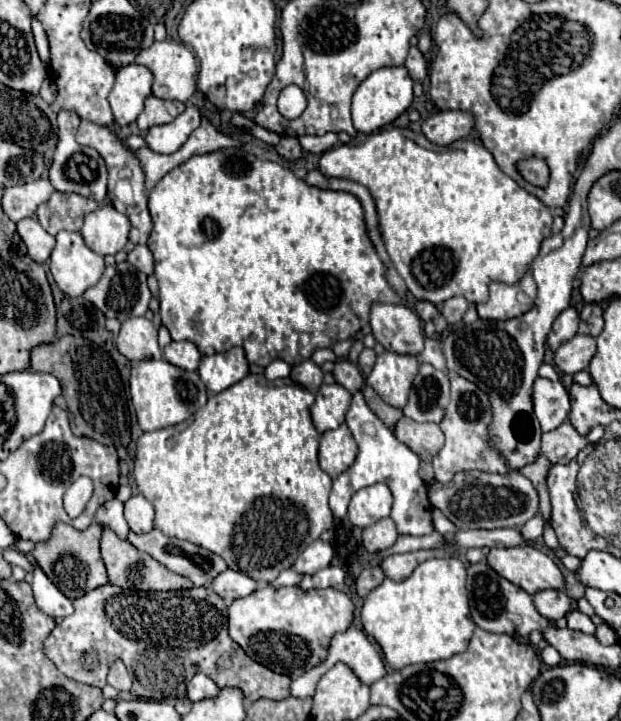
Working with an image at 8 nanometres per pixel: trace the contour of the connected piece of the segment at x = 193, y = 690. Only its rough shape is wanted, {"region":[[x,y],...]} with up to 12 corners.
{"region":[[205,674],[187,682],[187,698],[199,702],[219,694],[219,686]]}

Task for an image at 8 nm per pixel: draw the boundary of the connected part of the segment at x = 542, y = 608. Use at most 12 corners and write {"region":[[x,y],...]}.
{"region":[[541,590],[533,604],[547,620],[571,610],[571,600],[559,590]]}

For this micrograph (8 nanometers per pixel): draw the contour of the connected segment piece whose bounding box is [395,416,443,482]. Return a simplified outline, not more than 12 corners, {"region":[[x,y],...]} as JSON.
{"region":[[403,416],[395,436],[421,458],[421,478],[433,482],[431,460],[443,446],[437,424]]}

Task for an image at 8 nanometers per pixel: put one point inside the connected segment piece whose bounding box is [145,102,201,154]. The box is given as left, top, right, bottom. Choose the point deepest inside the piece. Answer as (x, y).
(167, 139)

